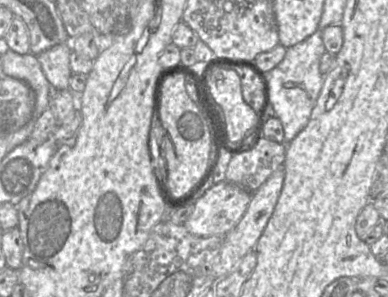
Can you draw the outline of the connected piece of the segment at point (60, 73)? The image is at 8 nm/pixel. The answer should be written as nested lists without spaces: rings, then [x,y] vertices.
[[[63,43],[37,55],[44,75],[55,89],[69,89],[69,80],[73,73],[70,68],[71,52],[71,43]]]

